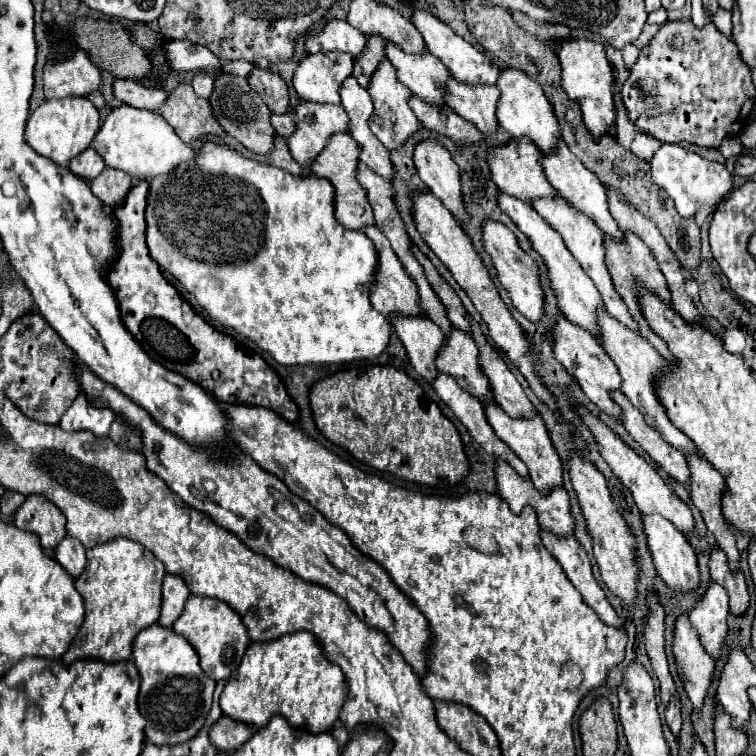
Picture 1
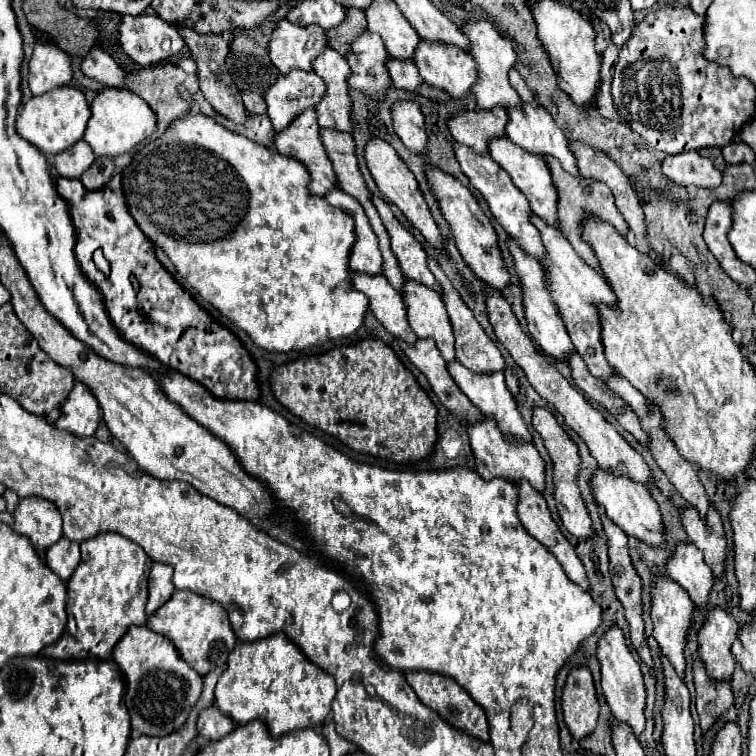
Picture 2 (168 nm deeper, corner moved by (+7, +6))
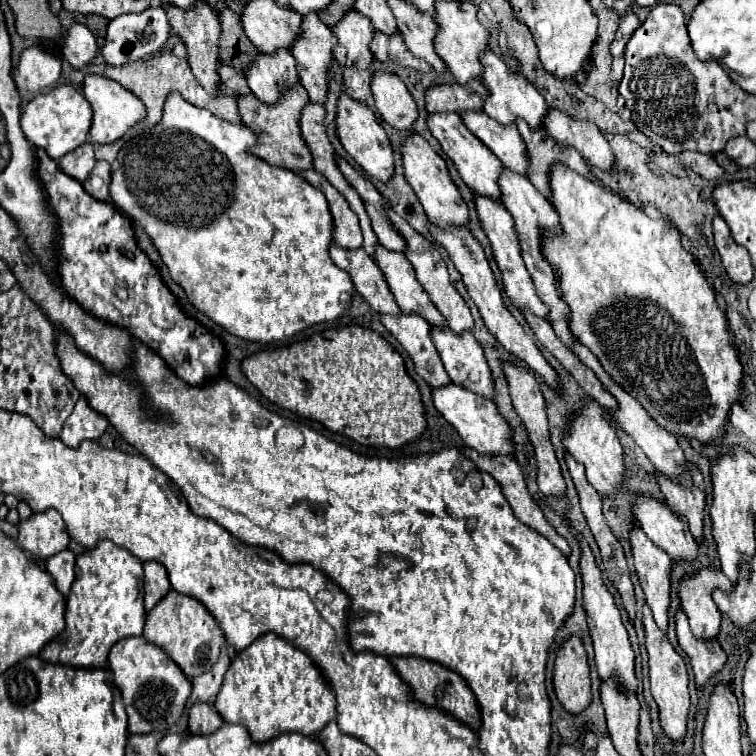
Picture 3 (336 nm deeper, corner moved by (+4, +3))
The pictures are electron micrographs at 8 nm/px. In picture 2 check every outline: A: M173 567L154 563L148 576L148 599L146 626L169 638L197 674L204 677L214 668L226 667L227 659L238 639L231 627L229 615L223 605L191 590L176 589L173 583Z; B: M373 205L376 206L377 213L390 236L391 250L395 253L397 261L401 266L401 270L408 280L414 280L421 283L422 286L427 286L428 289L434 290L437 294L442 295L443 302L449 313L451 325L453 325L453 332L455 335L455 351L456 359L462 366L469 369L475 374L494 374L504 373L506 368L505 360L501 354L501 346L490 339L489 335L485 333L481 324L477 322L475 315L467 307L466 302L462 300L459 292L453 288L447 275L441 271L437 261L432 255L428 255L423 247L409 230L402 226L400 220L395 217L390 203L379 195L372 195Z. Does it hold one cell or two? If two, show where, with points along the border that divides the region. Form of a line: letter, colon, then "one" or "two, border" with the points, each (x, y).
A: two, border (176, 589), (162, 604), (148, 617)
B: two, border (428, 255), (428, 268), (441, 286), (442, 294)

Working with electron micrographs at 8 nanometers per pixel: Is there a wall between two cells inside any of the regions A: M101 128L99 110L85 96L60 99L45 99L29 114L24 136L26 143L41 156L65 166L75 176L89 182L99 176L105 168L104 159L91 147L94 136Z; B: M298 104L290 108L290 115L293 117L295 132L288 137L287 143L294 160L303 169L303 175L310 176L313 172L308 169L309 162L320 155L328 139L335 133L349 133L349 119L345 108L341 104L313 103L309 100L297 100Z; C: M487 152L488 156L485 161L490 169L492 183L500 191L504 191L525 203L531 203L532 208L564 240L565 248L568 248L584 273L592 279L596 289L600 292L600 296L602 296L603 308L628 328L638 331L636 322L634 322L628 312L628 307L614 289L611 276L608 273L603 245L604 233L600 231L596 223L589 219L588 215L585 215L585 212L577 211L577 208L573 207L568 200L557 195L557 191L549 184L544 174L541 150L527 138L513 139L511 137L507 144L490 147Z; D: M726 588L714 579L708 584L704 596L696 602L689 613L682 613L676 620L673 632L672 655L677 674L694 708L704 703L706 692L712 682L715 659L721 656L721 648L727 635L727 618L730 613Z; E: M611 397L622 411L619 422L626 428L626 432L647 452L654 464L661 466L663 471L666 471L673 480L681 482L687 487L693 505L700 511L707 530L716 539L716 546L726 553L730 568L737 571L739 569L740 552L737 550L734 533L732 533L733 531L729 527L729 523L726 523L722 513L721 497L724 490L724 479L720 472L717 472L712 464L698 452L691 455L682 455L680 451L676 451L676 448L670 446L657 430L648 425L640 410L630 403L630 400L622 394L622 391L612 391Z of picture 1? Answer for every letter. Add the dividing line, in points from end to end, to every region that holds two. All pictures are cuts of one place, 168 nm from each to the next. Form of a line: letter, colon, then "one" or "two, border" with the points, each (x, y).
A: two, border (90, 147), (86, 147), (76, 155), (67, 166)
B: one
C: two, border (557, 195), (534, 198), (531, 202)
D: two, border (689, 613), (689, 622), (699, 636), (700, 643), (704, 650), (714, 659)
E: two, border (685, 455), (690, 477), (688, 487)

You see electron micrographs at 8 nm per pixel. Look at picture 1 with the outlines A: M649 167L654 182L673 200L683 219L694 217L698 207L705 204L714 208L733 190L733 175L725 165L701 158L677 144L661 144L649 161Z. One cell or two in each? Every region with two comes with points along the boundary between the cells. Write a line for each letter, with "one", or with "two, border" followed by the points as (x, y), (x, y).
A: one

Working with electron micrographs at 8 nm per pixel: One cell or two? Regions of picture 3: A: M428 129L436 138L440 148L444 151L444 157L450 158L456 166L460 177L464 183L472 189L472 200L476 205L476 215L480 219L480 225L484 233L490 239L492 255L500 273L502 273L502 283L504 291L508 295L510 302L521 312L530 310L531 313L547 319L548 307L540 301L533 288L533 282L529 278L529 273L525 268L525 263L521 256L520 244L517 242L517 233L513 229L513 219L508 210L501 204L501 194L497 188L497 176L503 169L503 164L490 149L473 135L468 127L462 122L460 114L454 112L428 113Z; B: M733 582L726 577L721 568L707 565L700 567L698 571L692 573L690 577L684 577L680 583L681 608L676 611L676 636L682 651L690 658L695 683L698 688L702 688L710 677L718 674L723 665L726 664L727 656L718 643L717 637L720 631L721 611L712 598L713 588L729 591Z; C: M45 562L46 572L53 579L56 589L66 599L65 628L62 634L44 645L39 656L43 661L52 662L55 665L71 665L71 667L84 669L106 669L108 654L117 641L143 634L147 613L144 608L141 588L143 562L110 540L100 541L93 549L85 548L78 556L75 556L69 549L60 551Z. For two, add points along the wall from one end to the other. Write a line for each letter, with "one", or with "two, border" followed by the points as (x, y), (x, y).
A: two, border (472, 190), (475, 189), (500, 202)
B: two, border (681, 608), (685, 613), (690, 630), (696, 636), (716, 639)
C: two, border (76, 556), (74, 560), (74, 577), (69, 593), (65, 596)

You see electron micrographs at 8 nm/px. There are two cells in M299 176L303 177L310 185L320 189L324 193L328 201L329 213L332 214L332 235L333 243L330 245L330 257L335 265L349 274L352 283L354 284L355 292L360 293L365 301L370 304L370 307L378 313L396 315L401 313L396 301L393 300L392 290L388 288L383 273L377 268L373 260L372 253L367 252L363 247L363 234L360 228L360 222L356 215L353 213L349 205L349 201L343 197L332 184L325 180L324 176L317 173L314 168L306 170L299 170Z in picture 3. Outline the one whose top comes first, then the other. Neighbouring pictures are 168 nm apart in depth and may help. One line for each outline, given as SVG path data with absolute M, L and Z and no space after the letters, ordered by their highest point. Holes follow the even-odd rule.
M314 168L299 170L298 174L308 181L310 185L320 189L320 192L326 196L329 213L332 214L333 242L340 245L340 247L344 247L344 249L362 247L363 234L360 222L356 213L353 213L349 201Z
M334 242L330 245L329 253L333 263L348 272L355 292L360 293L374 311L391 315L401 313L393 300L392 290L388 288L383 273L373 260L372 253L363 247L344 249Z

